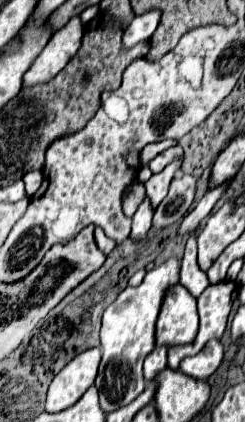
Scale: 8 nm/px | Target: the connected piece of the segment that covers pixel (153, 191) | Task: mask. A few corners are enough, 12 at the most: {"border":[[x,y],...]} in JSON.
{"border":[[172,161],[144,183],[152,209],[166,197],[182,161]]}

